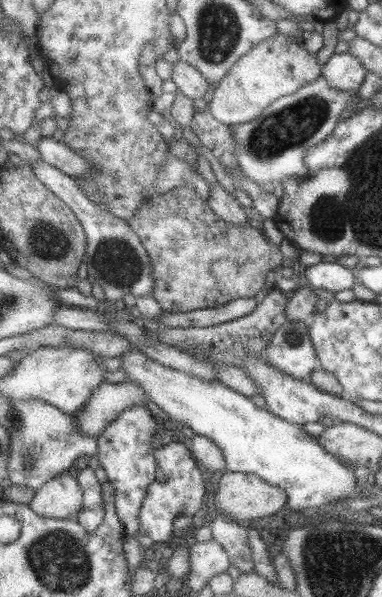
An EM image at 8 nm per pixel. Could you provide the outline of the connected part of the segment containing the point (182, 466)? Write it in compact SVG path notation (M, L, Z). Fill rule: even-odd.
M172 440L169 444L156 444L154 448L154 458L158 468L164 474L164 481L154 481L147 486L147 494L142 500L139 511L139 527L144 531L153 543L165 543L170 540L174 518L179 516L191 517L201 508L202 498L206 494L204 488L204 474L198 471L196 461L191 452L179 440Z

